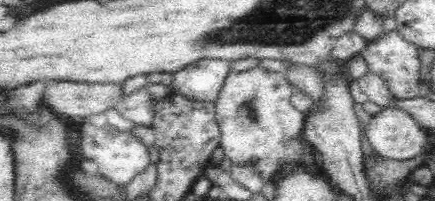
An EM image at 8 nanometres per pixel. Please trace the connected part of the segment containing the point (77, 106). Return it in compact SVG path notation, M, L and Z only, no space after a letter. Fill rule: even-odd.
M46 81L43 105L53 108L60 117L87 117L117 105L123 98L122 86L113 83L82 83L71 81Z

